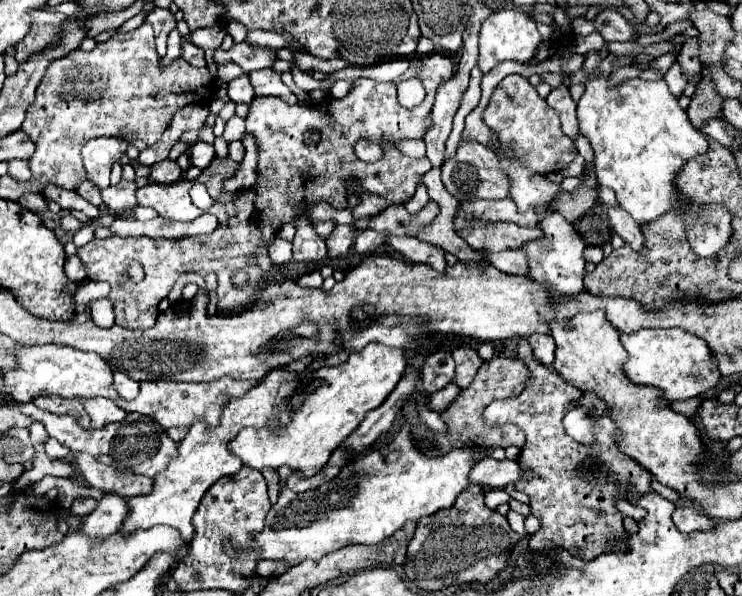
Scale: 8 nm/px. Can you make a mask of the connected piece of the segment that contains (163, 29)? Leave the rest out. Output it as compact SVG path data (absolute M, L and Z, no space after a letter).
M152 9L146 15L146 23L150 23L154 27L154 35L156 35L156 51L160 57L166 55L166 37L168 33L176 27L176 19L174 13L170 9Z

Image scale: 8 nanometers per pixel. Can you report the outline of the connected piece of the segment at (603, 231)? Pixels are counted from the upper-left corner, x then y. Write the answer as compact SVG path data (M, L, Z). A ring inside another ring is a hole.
M588 211L586 215L582 215L576 223L576 231L578 235L584 239L586 245L604 245L610 241L612 237L612 229L608 225L608 221L600 215L600 211Z

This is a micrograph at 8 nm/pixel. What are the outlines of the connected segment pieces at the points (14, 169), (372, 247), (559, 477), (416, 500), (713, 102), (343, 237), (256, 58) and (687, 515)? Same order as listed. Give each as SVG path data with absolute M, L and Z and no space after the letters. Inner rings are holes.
M19 159L8 162L8 174L20 181L27 181L32 176L28 161Z
M366 229L366 231L358 233L354 249L364 255L364 253L370 253L370 251L376 251L382 243L384 243L384 237L380 233L374 233L372 229Z
M522 337L518 347L518 357L530 369L530 381L524 393L490 403L484 411L484 423L494 425L518 425L526 431L526 443L518 457L524 469L534 471L534 479L516 483L516 489L530 497L532 513L542 521L542 529L530 535L532 549L552 549L564 547L568 551L580 553L586 561L608 551L616 539L624 539L626 531L622 527L622 513L614 507L616 497L642 495L650 491L652 475L636 463L632 457L618 451L618 445L610 433L616 433L616 425L610 417L600 417L596 421L596 443L592 447L576 443L562 425L562 417L576 403L580 391L568 385L560 373L552 367L540 367L532 355L528 341Z
M400 431L400 437L396 437L390 445L382 445L356 457L340 469L340 475L336 475L336 479L330 479L318 489L294 493L292 489L282 487L278 503L270 509L266 517L264 531L256 533L256 541L262 547L260 557L282 559L288 565L296 565L304 559L322 559L324 555L346 545L380 543L392 537L398 529L402 529L404 523L418 521L420 517L428 517L438 513L440 509L452 507L462 489L470 485L468 473L474 467L476 457L480 457L480 451L480 447L458 447L452 449L448 455L430 457L420 451L406 433Z
M704 67L702 69L702 81L698 83L698 89L692 95L692 101L690 101L690 107L688 107L690 123L698 131L702 131L704 121L720 119L724 101L726 101L726 97L718 95L718 91L716 91L716 85L714 85L712 75L710 75L710 67Z
M334 225L334 231L328 235L326 245L328 245L328 257L330 259L338 259L344 257L350 251L350 245L354 241L354 233L356 227L354 225Z
M234 45L230 51L222 51L216 49L214 51L214 63L216 67L234 61L238 63L242 69L246 69L246 73L256 71L256 69L264 69L264 67L272 67L276 55L272 49L260 49L260 47L252 47L252 45Z
M676 505L674 513L672 513L672 521L674 525L682 531L682 533L692 533L692 531L710 531L714 521L700 513L698 509L694 507L688 507L688 505Z

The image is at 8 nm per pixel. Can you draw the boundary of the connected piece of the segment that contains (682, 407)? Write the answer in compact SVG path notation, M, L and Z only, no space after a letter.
M690 399L690 401L674 401L670 407L672 407L674 411L678 411L678 413L686 415L688 419L692 419L694 413L696 413L696 409L698 409L698 405L700 405L698 399Z

